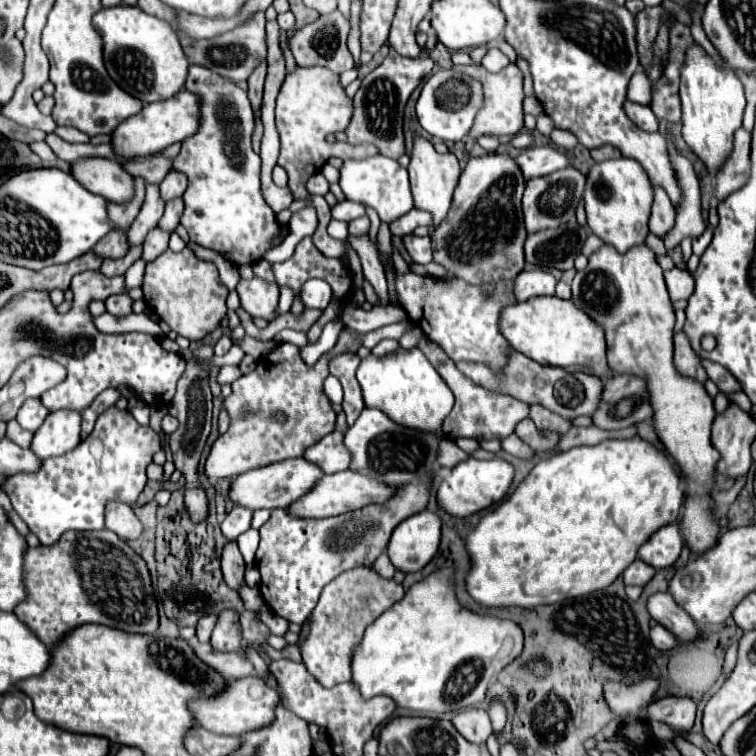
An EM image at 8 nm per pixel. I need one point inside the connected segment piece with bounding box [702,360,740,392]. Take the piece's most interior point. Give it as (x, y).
(718, 374)

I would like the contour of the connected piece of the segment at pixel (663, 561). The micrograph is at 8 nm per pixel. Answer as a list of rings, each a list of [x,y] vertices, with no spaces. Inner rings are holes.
[[[672,522],[672,524],[666,524],[666,526],[658,528],[640,546],[638,558],[644,560],[646,564],[654,566],[656,570],[668,568],[678,560],[682,546],[684,546],[684,538],[680,536],[680,526],[676,522]]]

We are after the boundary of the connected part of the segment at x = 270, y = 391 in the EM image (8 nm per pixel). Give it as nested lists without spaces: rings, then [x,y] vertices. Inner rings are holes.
[[[348,306],[346,330],[342,330],[336,346],[324,354],[314,368],[308,368],[300,354],[298,346],[278,344],[266,358],[258,360],[258,366],[252,374],[238,378],[232,382],[232,396],[224,400],[224,408],[228,410],[232,424],[226,434],[222,434],[208,456],[204,474],[210,482],[218,478],[234,478],[236,474],[244,474],[244,470],[268,466],[272,462],[282,462],[288,458],[302,458],[306,448],[314,446],[326,434],[336,428],[336,412],[332,410],[328,398],[322,394],[322,382],[328,376],[328,356],[340,352],[356,352],[360,342],[348,334],[348,330],[356,330],[360,334],[372,332],[376,328],[404,322],[408,316],[398,306],[374,306],[370,312],[364,312],[360,306]],[[272,412],[284,412],[288,416],[286,424],[278,424],[270,420]]]

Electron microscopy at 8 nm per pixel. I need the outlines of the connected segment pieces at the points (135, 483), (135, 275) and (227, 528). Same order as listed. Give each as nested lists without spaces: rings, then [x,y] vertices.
[[[110,408],[104,412],[92,434],[82,440],[76,450],[50,458],[40,466],[36,472],[18,472],[6,478],[2,484],[2,490],[8,494],[14,510],[18,516],[28,524],[30,532],[38,536],[40,544],[52,546],[58,542],[58,538],[68,532],[84,532],[84,530],[102,530],[104,528],[104,510],[108,502],[124,502],[124,504],[136,504],[140,492],[144,490],[148,478],[146,478],[146,468],[152,462],[154,452],[160,450],[160,438],[150,426],[140,426],[128,412],[120,412],[116,408]]]
[[[136,260],[132,264],[132,270],[126,272],[124,280],[126,280],[126,292],[130,292],[132,288],[140,288],[142,286],[142,278],[144,278],[144,260]]]
[[[234,506],[232,512],[226,514],[224,522],[222,522],[222,534],[226,540],[236,540],[242,532],[246,532],[250,528],[252,522],[252,510],[244,508],[244,506]]]

